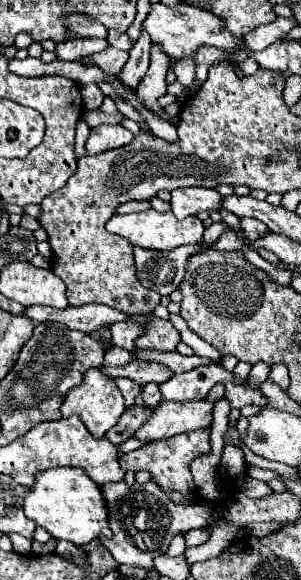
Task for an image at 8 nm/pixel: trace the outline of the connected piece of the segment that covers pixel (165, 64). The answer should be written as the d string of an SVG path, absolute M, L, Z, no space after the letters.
M151 46L151 64L147 74L141 78L139 86L137 86L137 96L143 104L143 108L147 108L149 112L153 112L155 116L171 122L173 126L179 124L179 116L169 116L165 114L163 106L157 102L161 96L167 94L167 82L165 82L165 74L171 66L171 58L157 46Z

